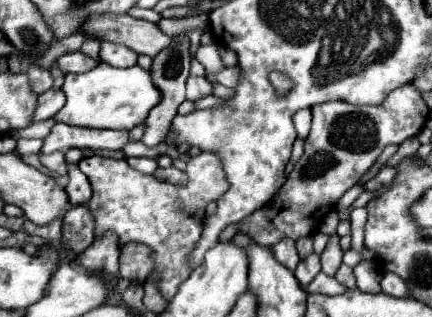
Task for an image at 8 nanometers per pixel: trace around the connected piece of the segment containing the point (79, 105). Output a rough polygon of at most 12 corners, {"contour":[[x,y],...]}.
{"contour":[[150,72],[66,74],[54,120],[132,130],[162,100]]}

